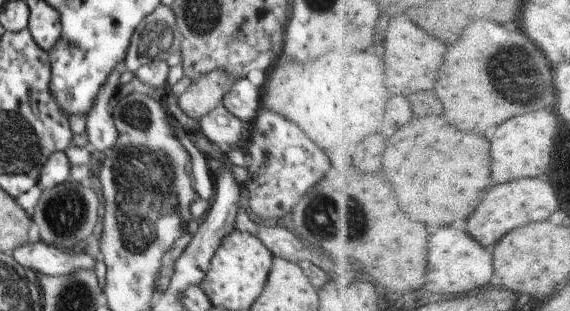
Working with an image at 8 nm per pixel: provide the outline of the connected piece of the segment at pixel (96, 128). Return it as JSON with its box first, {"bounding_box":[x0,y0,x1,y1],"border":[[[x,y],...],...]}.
{"bounding_box":[86,68,121,153],"border":[[[115,68],[109,76],[107,82],[101,86],[93,106],[87,114],[86,136],[91,146],[95,150],[106,153],[113,144],[117,142],[117,127],[114,126],[112,114],[108,112],[109,101],[113,96],[121,94],[121,68]]]}

